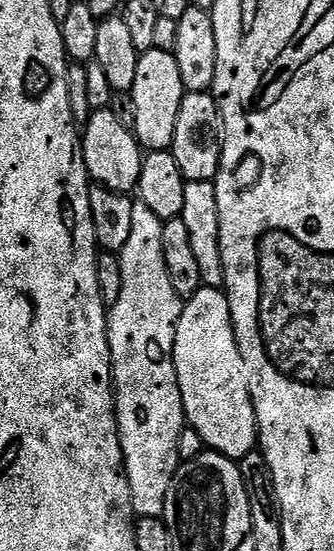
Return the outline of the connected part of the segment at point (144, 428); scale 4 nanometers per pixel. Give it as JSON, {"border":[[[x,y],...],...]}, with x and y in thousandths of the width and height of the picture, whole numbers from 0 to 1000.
{"border":[[[401,367],[389,432],[353,459],[365,532],[353,532],[353,546],[320,566],[371,858],[395,897],[395,926],[422,942],[476,942],[491,933],[509,873],[545,838],[533,815],[539,789],[557,777],[533,677],[521,670],[521,612],[545,544],[521,532],[521,517],[509,517],[485,459],[488,414],[491,399],[431,368]]]}

